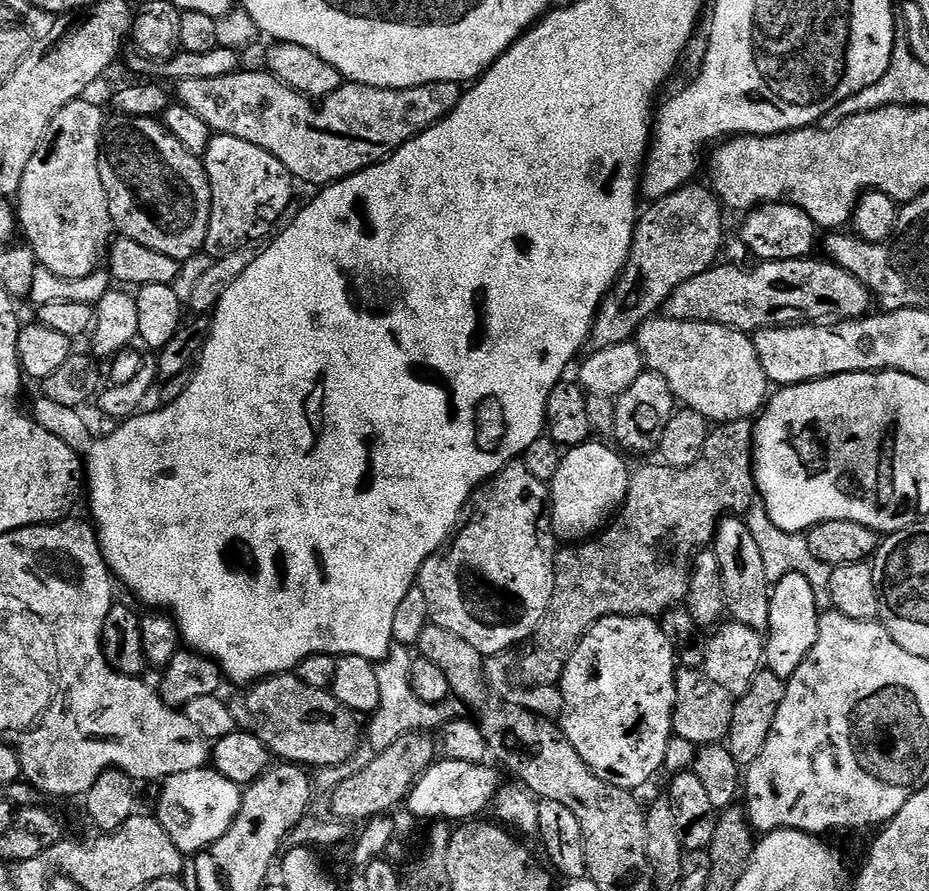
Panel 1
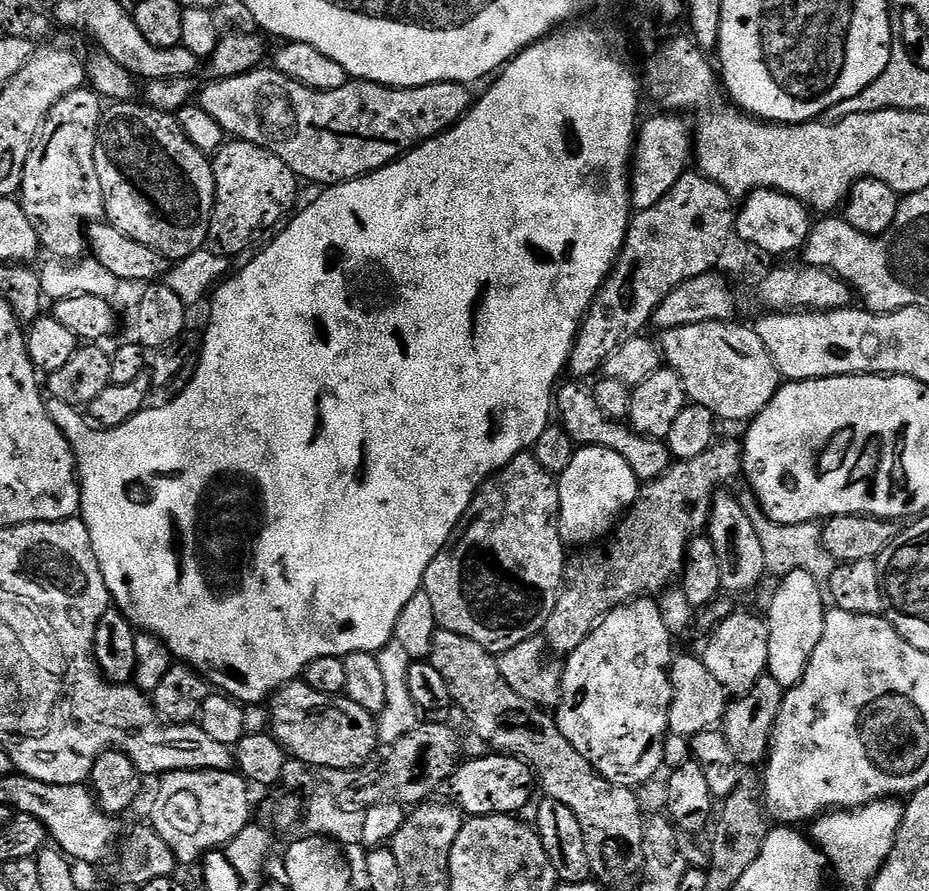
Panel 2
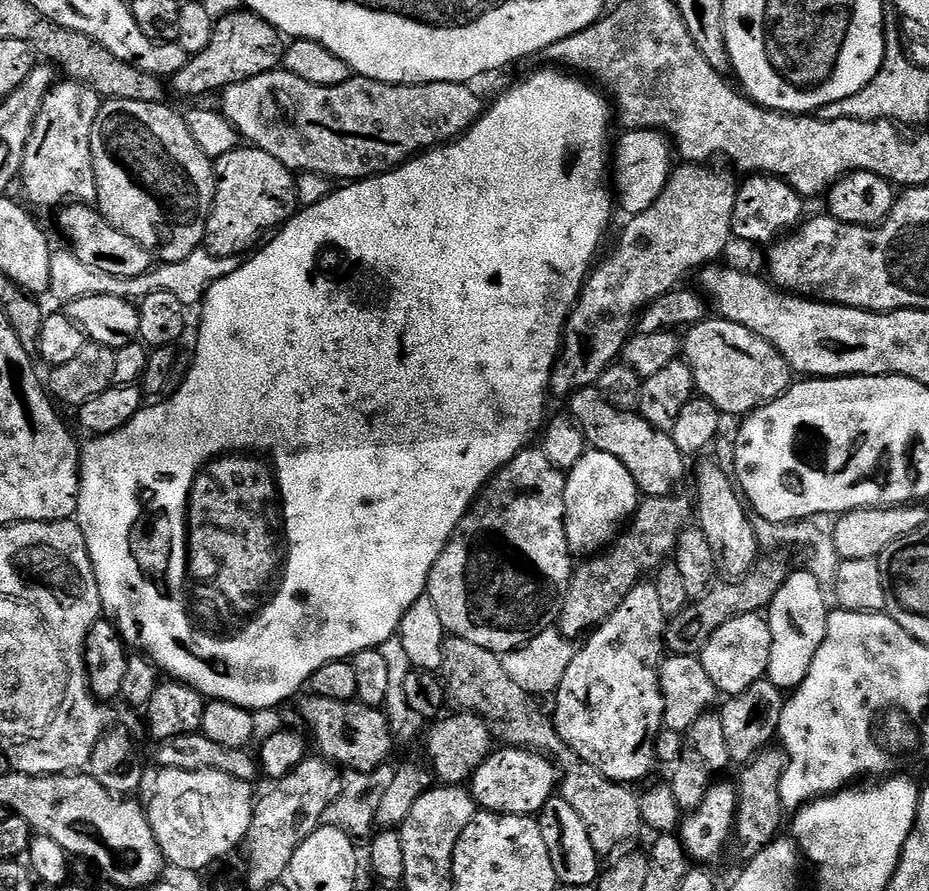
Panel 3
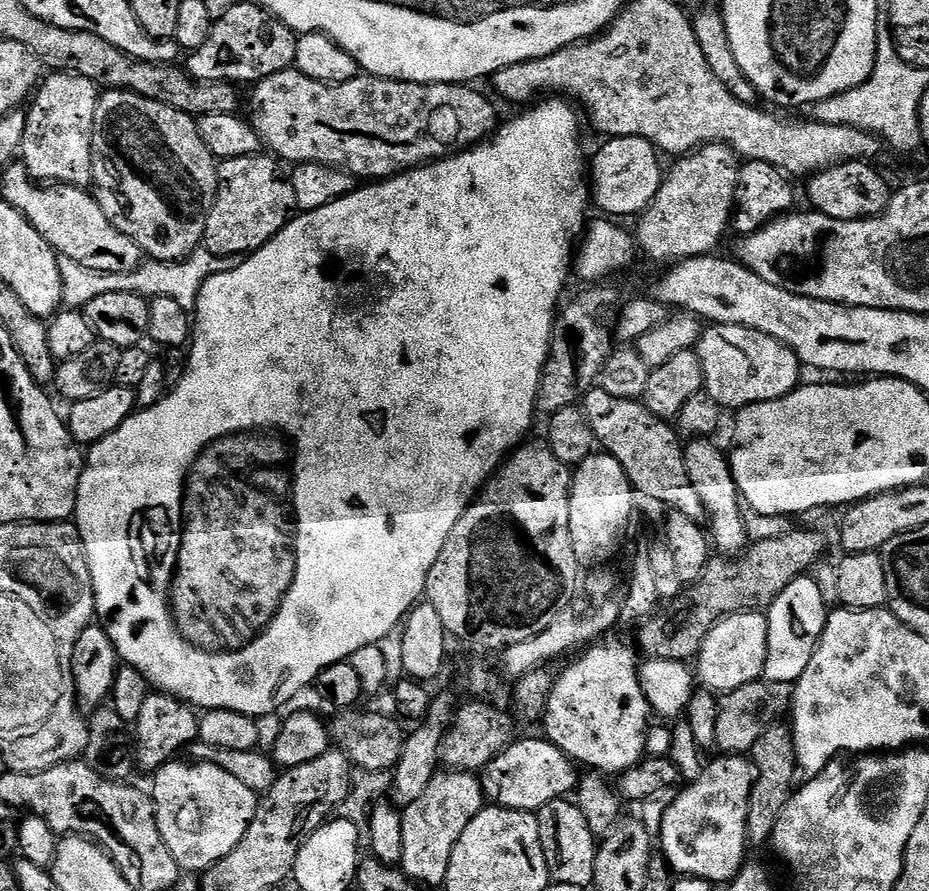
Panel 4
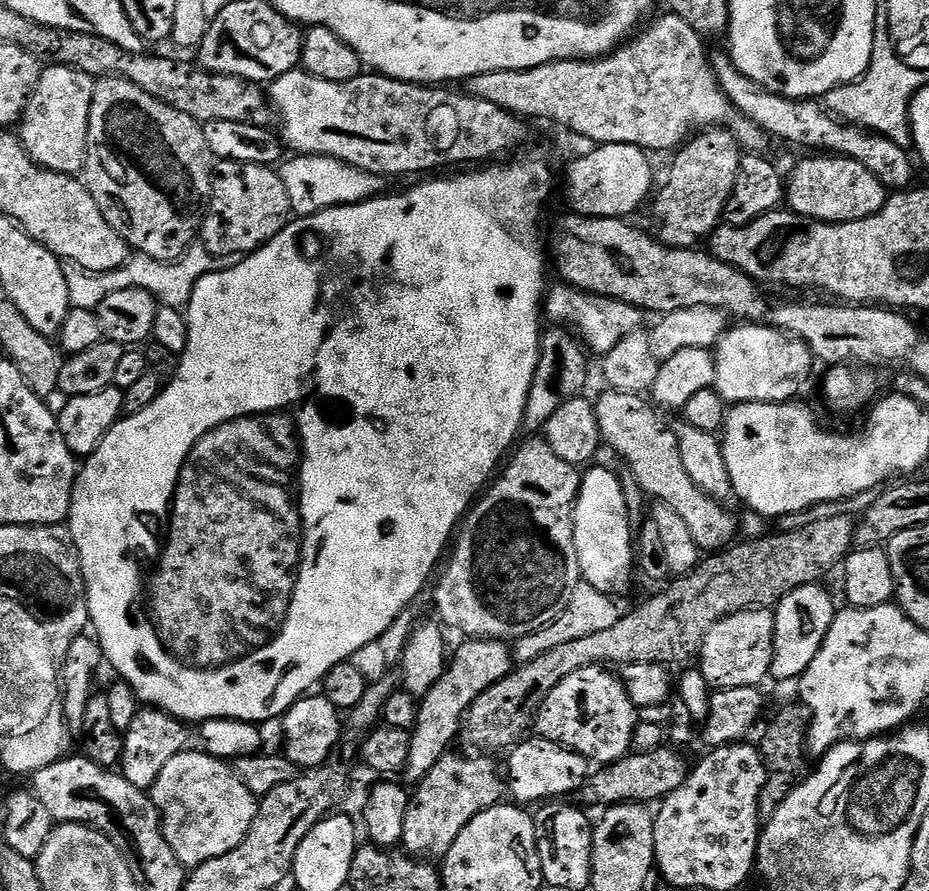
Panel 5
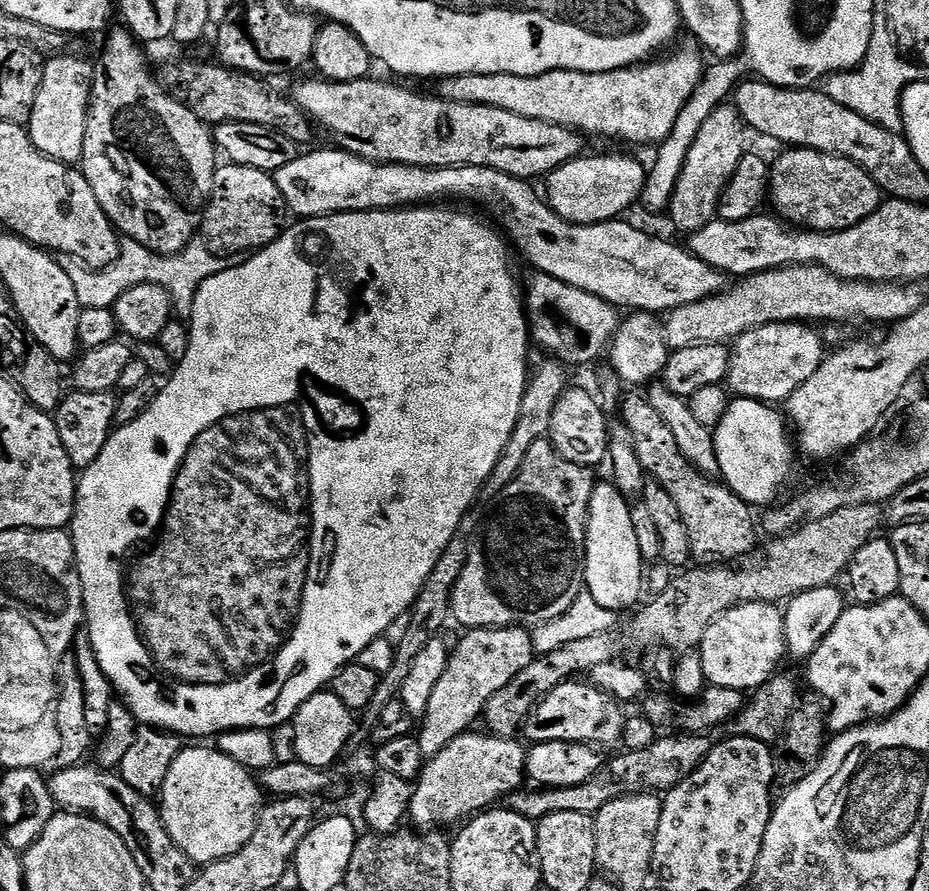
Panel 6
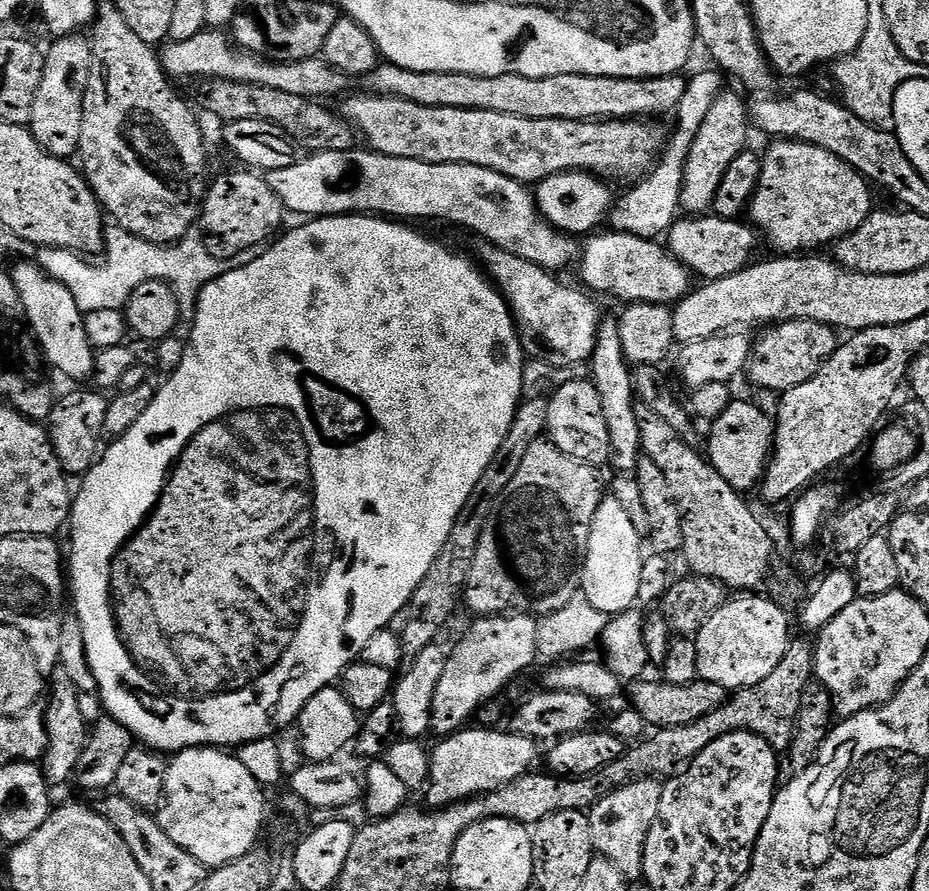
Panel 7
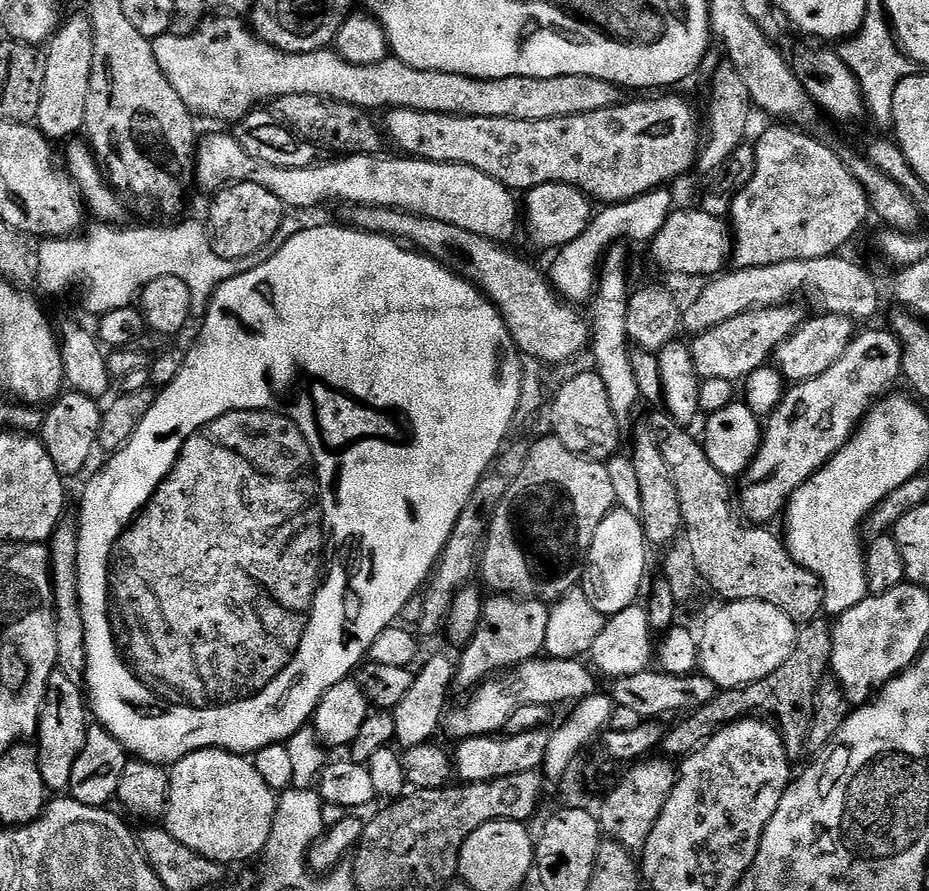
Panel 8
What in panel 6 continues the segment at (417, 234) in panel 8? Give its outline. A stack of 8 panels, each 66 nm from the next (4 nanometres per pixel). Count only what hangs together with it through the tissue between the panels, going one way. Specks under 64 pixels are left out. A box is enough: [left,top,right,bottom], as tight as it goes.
[526,272,621,365]

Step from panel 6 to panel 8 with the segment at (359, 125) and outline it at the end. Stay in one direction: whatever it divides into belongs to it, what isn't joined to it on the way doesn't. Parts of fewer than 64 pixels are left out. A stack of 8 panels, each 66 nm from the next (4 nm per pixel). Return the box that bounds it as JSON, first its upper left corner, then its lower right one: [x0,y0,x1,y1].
[382,94,702,205]

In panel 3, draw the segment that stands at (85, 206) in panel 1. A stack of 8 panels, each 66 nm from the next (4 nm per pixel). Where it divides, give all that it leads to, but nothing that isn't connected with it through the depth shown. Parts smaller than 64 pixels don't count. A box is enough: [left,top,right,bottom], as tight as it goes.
[20,78,102,210]

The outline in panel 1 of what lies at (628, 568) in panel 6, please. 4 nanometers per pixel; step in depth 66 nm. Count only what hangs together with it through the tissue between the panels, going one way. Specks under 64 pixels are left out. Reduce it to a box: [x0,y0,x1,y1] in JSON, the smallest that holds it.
[550,442,630,542]

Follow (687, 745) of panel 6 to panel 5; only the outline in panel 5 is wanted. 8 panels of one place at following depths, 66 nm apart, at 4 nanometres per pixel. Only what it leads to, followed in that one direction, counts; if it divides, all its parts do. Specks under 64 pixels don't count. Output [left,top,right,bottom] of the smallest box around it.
[579,746,690,806]

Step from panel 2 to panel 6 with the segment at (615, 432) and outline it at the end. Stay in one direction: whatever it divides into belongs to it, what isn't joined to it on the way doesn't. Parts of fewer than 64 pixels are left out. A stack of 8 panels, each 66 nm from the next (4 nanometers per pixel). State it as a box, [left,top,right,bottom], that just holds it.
[618,395,758,566]

